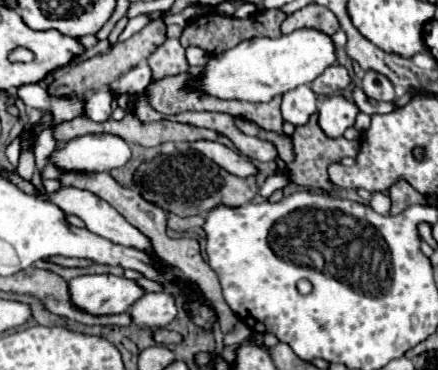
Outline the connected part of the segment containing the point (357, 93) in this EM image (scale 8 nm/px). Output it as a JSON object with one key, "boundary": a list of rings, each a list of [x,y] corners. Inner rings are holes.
{"boundary":[[[357,86],[353,90],[353,96],[355,96],[355,104],[359,106],[359,110],[369,114],[369,116],[371,114],[389,114],[389,112],[395,112],[395,108],[399,108],[395,102],[375,102],[375,100],[367,98],[363,94],[363,90]]]}

